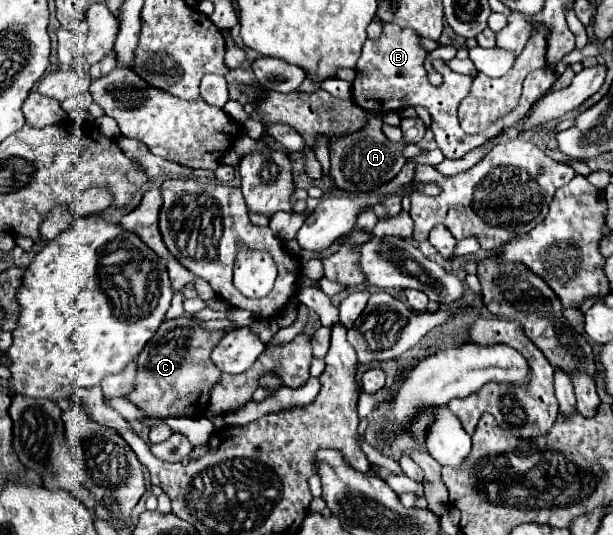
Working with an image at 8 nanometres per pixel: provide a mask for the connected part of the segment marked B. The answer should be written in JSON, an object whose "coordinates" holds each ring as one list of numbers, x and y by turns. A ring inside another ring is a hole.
{"coordinates":[[390,22,382,24,380,38,376,38,376,40,368,38,364,42,362,56,356,64,356,80,352,84,352,100,354,100,354,104,358,104,358,108,364,108,366,112,380,114,380,116,386,112,402,112,404,108,410,108,410,106,424,106,428,110,428,114,432,116,434,140,446,158,462,158,466,152,474,150,476,146,482,146,486,140,490,140,494,134,498,134,500,128,508,128,514,122,518,122,526,114,526,108,530,108,536,100,540,100,556,80,554,70,548,70,548,68,530,72,524,80,524,88,522,88,518,106,510,114,506,114,504,118,494,122,484,132,466,134,460,128,457,114,459,103,467,96,467,92,470,92,473,77,456,74,446,66,444,60,434,60,432,66,444,78,442,86,436,88,426,78,424,60,428,56,430,56,430,52,424,50,422,38,418,36,418,32,414,32,412,28,400,28]]}

